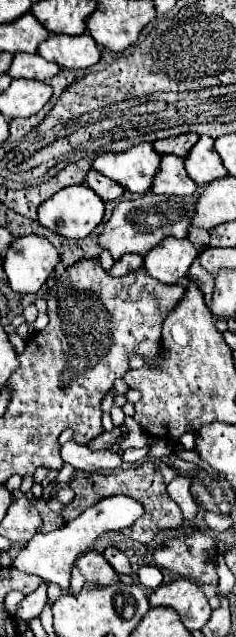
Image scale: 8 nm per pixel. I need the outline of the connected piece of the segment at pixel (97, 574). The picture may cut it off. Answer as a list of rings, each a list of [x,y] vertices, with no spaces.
[[[85,552],[81,558],[77,558],[73,572],[71,572],[71,592],[79,594],[85,582],[95,582],[95,584],[115,584],[119,582],[117,572],[103,560],[103,554],[99,552]]]

